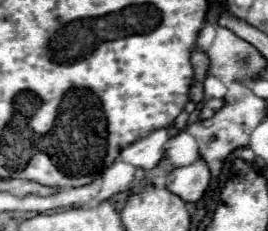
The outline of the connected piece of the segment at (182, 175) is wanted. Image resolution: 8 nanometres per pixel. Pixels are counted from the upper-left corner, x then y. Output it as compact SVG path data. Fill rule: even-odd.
M196 159L186 167L178 167L168 175L166 187L186 203L196 203L204 195L210 181L210 171L204 159Z

